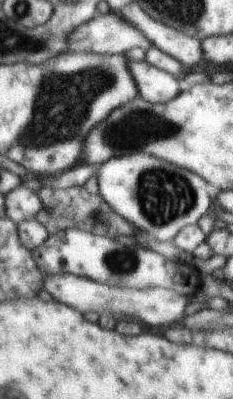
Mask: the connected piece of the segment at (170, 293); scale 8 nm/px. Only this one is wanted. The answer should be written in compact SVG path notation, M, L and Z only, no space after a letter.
M61 273L59 275L43 275L44 282L41 285L44 291L57 299L59 303L65 303L81 313L95 311L95 313L111 313L114 317L127 317L127 319L137 319L149 327L157 325L167 325L173 321L179 321L184 317L187 302L190 297L185 297L172 288L145 288L135 289L109 284L99 283L96 280L76 276L73 274Z

